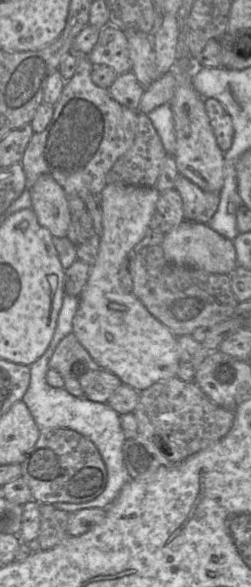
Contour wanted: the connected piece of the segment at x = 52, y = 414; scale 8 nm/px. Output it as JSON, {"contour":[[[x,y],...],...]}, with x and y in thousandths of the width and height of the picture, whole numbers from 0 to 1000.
{"contour":[[[271,501],[255,503],[211,576],[175,603],[116,624],[124,641],[120,654],[88,678],[159,733],[191,729],[271,729],[299,733],[371,753],[418,789],[426,823],[414,836],[386,848],[339,857],[227,857],[231,869],[275,874],[331,867],[426,865],[458,853],[486,830],[518,818],[518,809],[490,780],[486,760],[498,751],[498,743],[478,724],[474,705],[426,687],[375,685],[339,676],[299,676],[255,659],[219,661],[183,651],[195,613],[235,583],[259,572],[291,566],[291,542],[307,532],[311,521],[311,506]]]}

